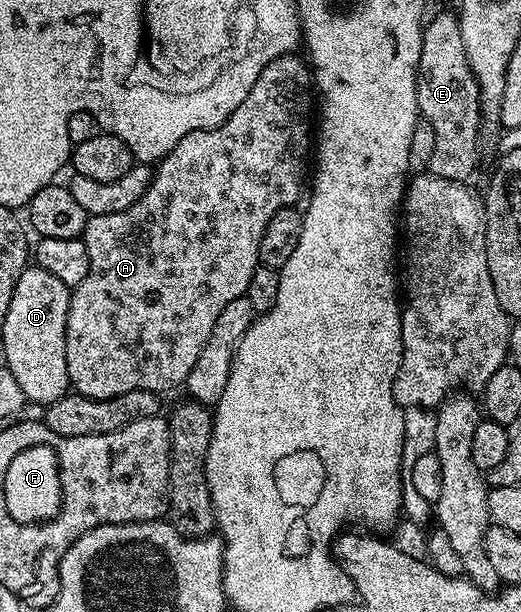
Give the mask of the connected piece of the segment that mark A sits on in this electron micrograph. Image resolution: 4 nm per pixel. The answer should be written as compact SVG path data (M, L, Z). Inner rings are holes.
M286 55L276 57L275 60L269 61L259 75L259 79L255 79L255 87L251 87L251 91L247 91L247 99L243 99L243 103L239 103L239 107L235 107L235 111L231 111L231 115L222 125L214 129L200 129L199 131L191 131L191 135L183 135L183 139L179 139L179 143L175 143L175 147L168 153L166 157L160 158L156 162L153 169L153 181L147 187L147 191L143 191L143 195L135 203L131 203L131 207L127 207L127 211L115 211L115 215L99 215L98 217L90 217L89 222L85 224L85 232L83 240L87 247L87 259L89 260L89 270L87 271L87 279L83 279L83 283L79 283L77 288L72 290L69 295L69 314L67 315L67 375L69 376L69 384L74 390L88 397L95 399L111 399L115 395L123 395L123 391L151 391L152 393L164 394L164 389L173 389L184 386L187 375L191 375L191 367L195 367L195 362L199 359L200 353L203 352L203 346L207 343L207 339L211 339L211 331L215 327L215 319L219 319L223 307L227 307L227 303L231 303L231 299L239 299L245 296L247 287L251 283L251 275L255 275L259 264L259 239L263 239L263 231L267 231L267 223L271 223L271 215L275 215L275 211L287 209L298 204L297 200L301 197L301 184L305 181L305 160L311 157L311 125L309 129L309 112L315 109L315 82L310 69L304 60L301 61L297 55Z

